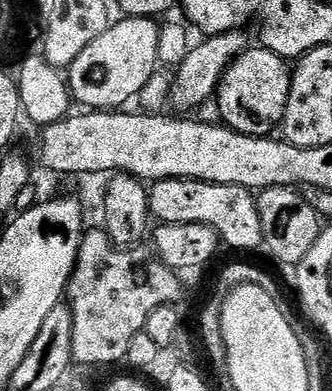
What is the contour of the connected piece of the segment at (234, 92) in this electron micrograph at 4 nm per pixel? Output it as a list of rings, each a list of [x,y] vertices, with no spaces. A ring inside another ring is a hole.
[[[248,48],[224,71],[217,89],[219,114],[224,123],[239,134],[267,136],[283,121],[289,98],[292,67],[271,50]]]

